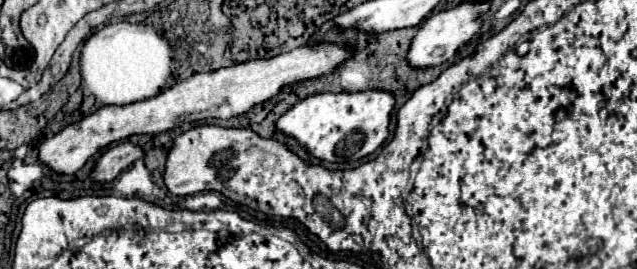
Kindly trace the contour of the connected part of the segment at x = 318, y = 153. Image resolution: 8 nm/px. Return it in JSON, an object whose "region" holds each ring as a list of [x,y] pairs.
{"region":[[[387,90],[313,94],[297,102],[287,114],[283,114],[277,120],[277,130],[297,138],[307,148],[307,152],[319,160],[359,160],[375,152],[389,138],[393,106],[395,94]]]}

